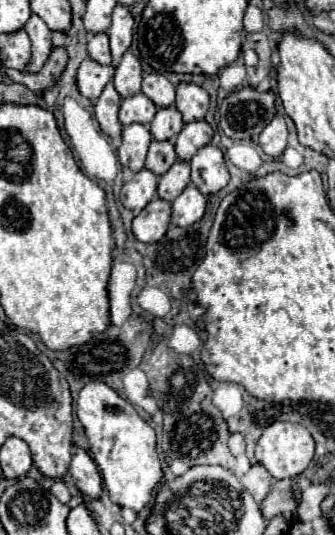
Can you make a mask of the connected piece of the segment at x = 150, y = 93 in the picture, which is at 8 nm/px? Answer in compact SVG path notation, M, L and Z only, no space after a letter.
M151 73L143 77L143 93L155 103L155 107L171 107L175 103L175 87L165 75Z

